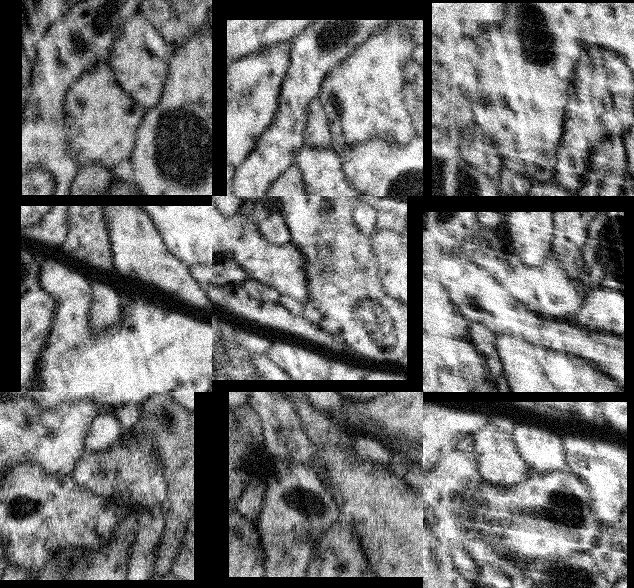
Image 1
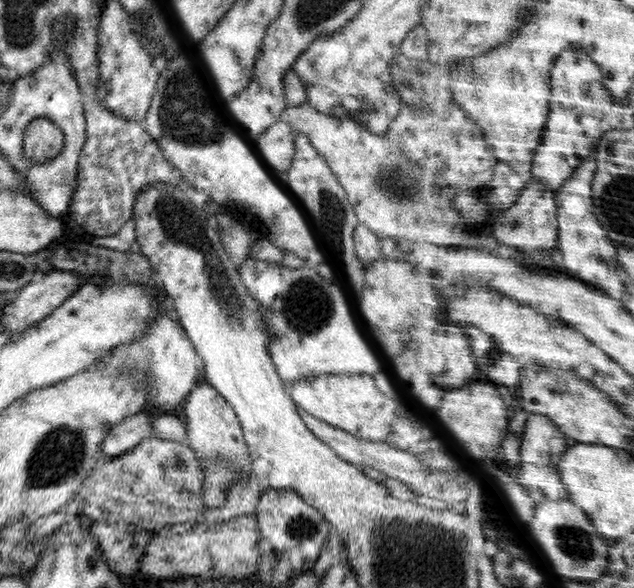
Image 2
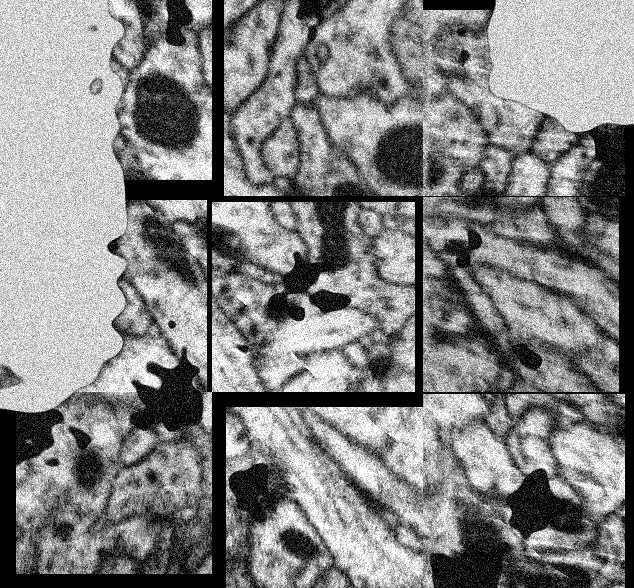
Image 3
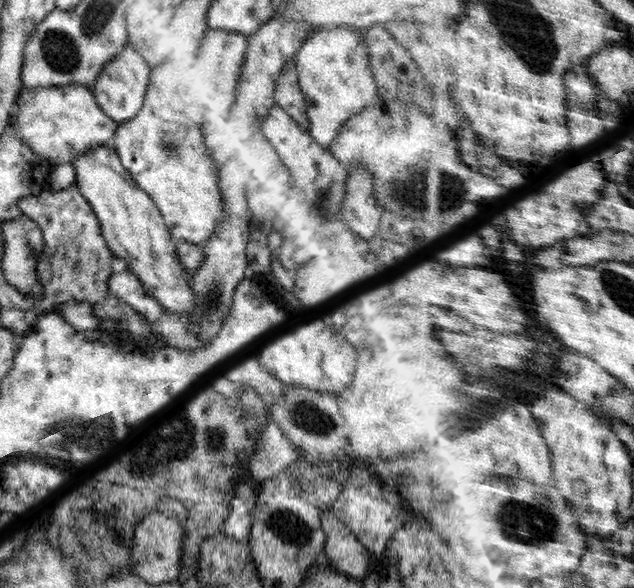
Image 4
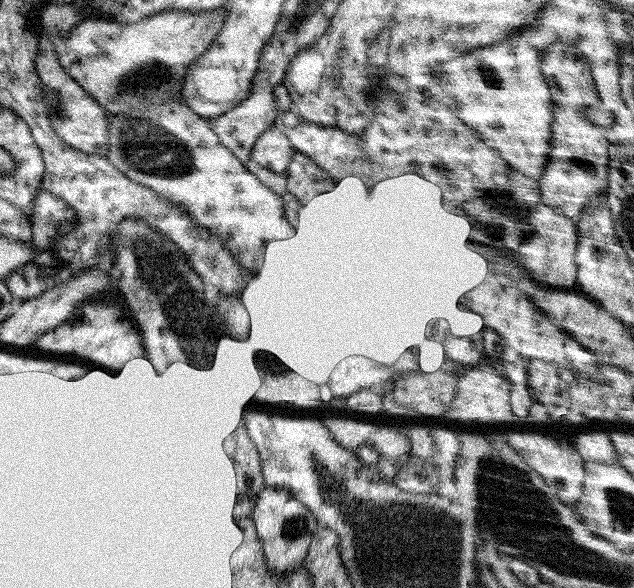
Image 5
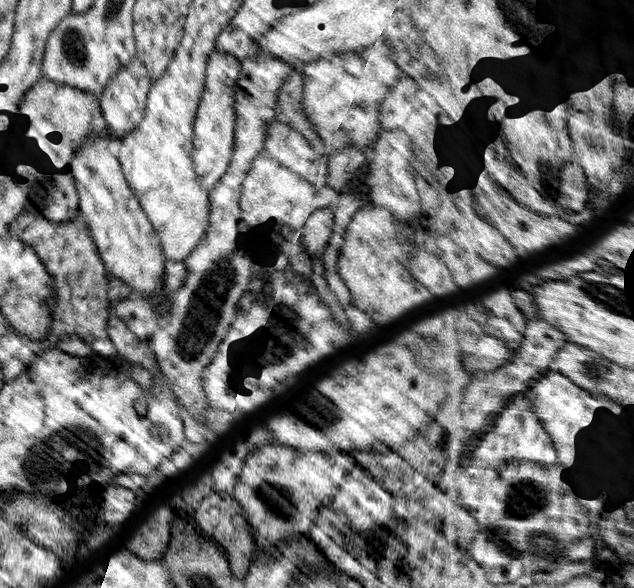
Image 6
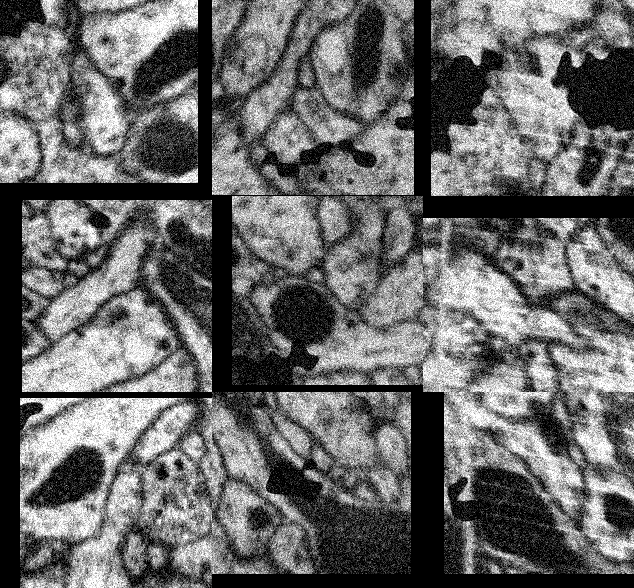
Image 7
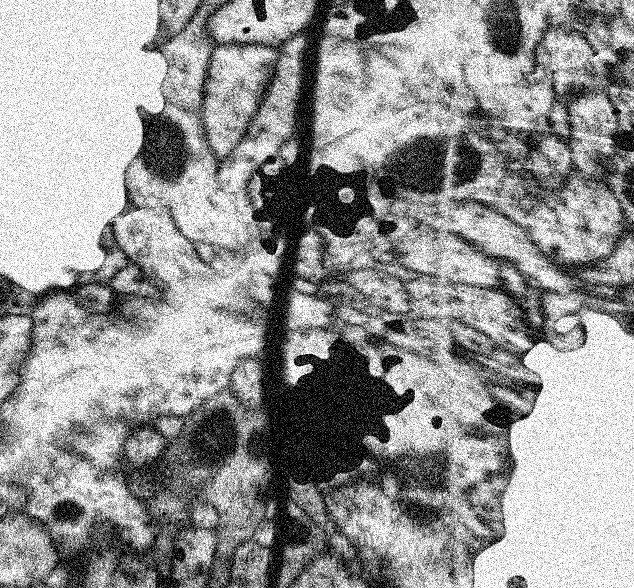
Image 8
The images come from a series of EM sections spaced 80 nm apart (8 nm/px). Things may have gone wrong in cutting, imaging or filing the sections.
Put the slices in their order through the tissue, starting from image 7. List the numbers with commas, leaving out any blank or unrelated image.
7, 5, 2, 3, 1, 8, 4, 6

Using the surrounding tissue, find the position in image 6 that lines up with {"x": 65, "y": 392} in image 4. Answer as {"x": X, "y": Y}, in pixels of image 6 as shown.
{"x": 64, "y": 412}

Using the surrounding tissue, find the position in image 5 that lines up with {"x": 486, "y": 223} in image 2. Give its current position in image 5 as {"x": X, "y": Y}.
{"x": 504, "y": 226}

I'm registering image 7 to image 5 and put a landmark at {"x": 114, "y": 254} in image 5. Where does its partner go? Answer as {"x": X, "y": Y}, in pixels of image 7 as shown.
{"x": 133, "y": 260}

